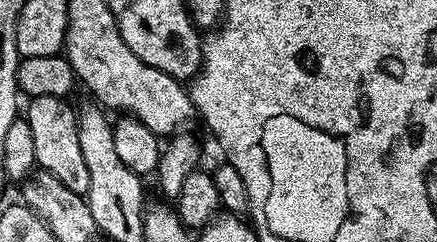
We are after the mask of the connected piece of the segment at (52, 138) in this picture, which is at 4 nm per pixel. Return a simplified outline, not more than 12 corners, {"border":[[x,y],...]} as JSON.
{"border":[[37,96],[25,108],[36,165],[86,197],[76,109]]}

